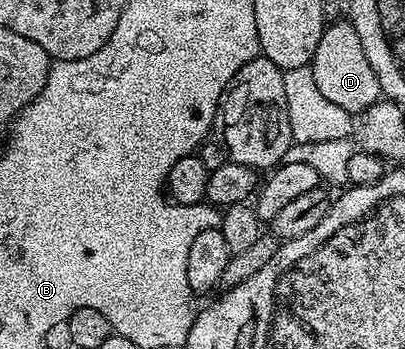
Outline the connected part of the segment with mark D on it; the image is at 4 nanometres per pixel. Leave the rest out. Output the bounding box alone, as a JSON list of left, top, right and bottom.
[310,20,381,116]

